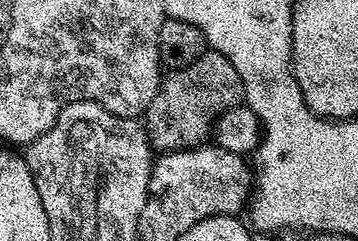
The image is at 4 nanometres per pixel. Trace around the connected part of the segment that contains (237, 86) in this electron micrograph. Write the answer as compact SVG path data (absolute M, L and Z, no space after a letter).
M206 50L193 64L171 69L161 79L158 94L154 94L154 102L150 102L142 117L148 143L160 154L199 148L209 139L220 115L240 106L243 100L244 87L238 70L221 52Z

